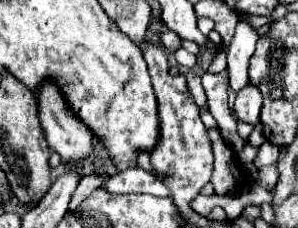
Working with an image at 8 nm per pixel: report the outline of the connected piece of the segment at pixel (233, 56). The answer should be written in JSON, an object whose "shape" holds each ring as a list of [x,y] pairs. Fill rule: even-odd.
{"shape":[[[238,19],[234,39],[228,47],[228,73],[230,73],[230,87],[240,91],[248,83],[248,59],[254,53],[254,45],[258,41],[258,31],[246,21]]]}

